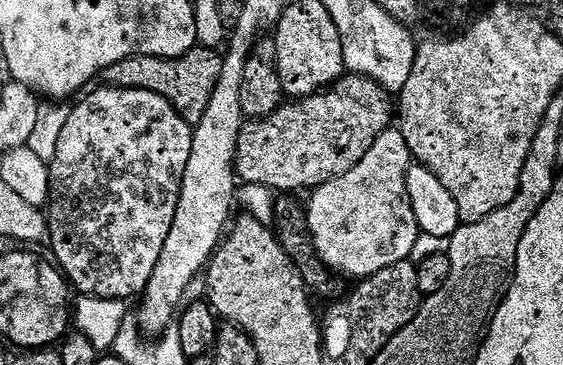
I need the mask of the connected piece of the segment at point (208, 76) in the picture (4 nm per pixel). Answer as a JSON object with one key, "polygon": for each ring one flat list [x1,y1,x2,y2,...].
{"polygon":[[193,47,180,57,130,57,121,59,121,63,113,63,101,77,112,89,144,89,161,95,161,99,169,99,171,106,179,112,185,123,196,126,205,115,205,107,209,107,209,99,213,99,213,87,221,75,222,56,216,50]]}

